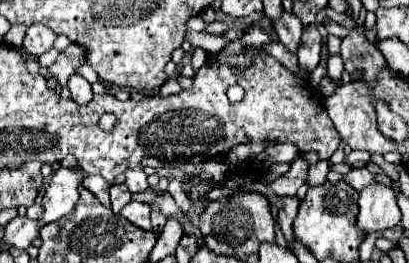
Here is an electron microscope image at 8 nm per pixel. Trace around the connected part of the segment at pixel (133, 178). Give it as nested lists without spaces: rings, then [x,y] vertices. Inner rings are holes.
[[[127,169],[125,171],[125,185],[129,187],[131,193],[143,191],[147,187],[147,175],[143,171],[135,171],[135,169]]]

